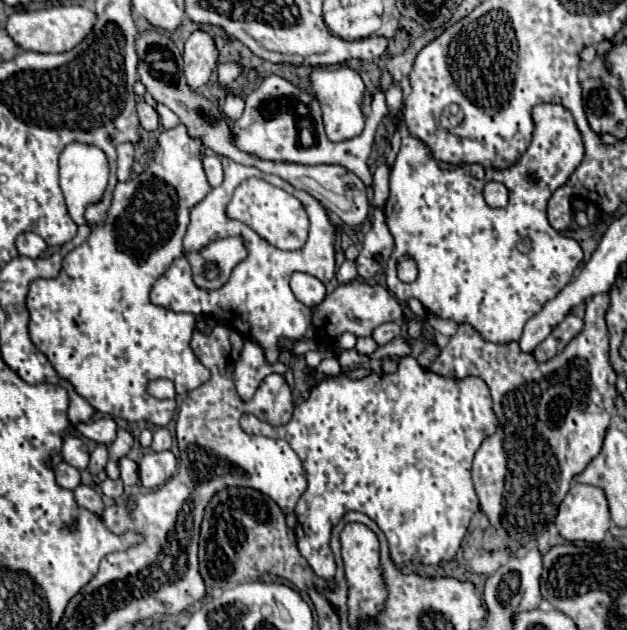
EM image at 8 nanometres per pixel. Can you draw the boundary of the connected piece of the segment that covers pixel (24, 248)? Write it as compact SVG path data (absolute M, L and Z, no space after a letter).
M23 233L17 237L17 251L19 251L19 255L37 259L47 251L47 243L35 233Z

